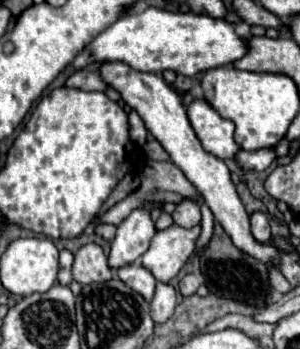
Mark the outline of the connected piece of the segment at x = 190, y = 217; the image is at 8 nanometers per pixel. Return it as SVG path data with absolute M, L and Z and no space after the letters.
M183 200L181 204L177 204L175 212L173 212L173 220L177 226L181 228L193 228L199 226L201 222L201 210L199 204L193 200Z

